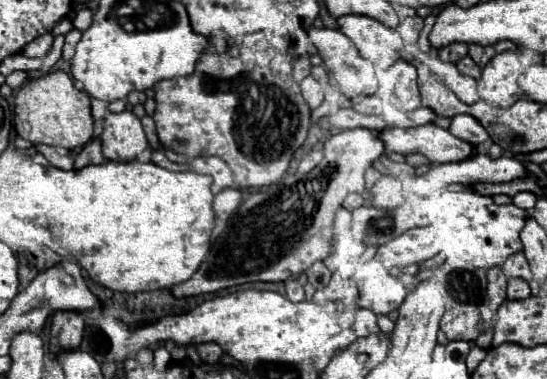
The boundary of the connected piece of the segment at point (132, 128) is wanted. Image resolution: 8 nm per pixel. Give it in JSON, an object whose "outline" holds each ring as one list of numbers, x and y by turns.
{"outline":[[131,111,105,115,101,143,103,143,103,155,115,161,135,159,143,149,149,147,141,121]]}

